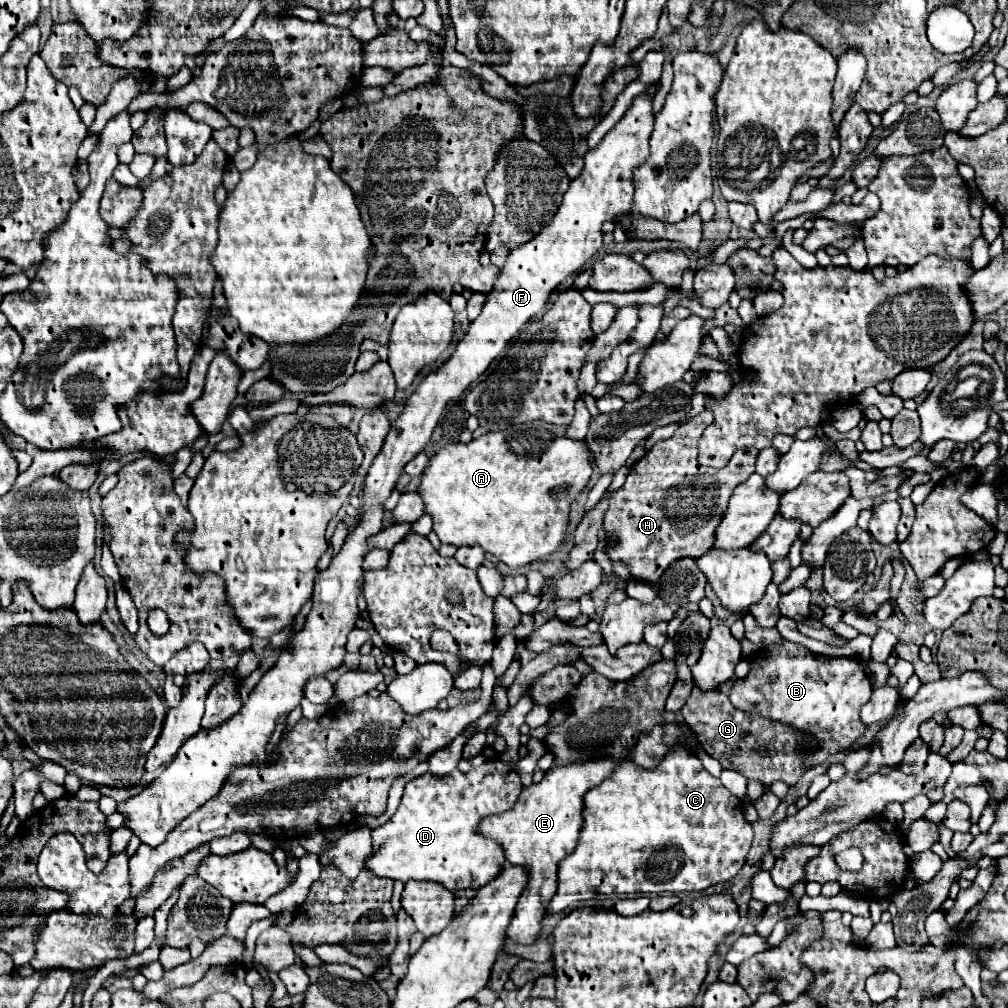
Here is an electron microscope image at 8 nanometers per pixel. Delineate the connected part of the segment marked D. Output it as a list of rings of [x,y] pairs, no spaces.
[[[500,759],[486,760],[481,766],[470,770],[460,771],[454,769],[452,773],[438,777],[432,771],[426,771],[424,775],[412,779],[402,795],[400,807],[394,813],[390,821],[376,827],[372,831],[372,855],[366,859],[364,867],[372,871],[376,877],[388,877],[398,879],[402,883],[416,879],[416,881],[436,881],[448,891],[458,889],[480,889],[486,883],[490,883],[504,865],[504,855],[498,843],[492,839],[486,839],[484,835],[476,833],[476,825],[486,815],[500,815],[514,807],[522,783],[518,773]]]

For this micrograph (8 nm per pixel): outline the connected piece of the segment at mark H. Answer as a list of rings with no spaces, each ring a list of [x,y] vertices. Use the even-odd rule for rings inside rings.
[[[702,411],[698,417],[682,425],[670,439],[656,443],[636,465],[632,465],[626,483],[618,489],[610,501],[604,515],[604,529],[614,531],[620,537],[618,545],[606,545],[612,563],[626,563],[632,577],[646,583],[656,583],[670,563],[690,557],[698,559],[714,543],[714,531],[724,515],[728,499],[736,487],[752,471],[756,461],[756,449],[740,449],[724,467],[724,477],[720,469],[700,467],[696,463],[698,439],[712,423],[712,413]],[[720,479],[732,485],[720,485]]]

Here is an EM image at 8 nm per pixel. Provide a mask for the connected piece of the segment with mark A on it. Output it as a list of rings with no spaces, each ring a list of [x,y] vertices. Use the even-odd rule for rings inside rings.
[[[530,421],[508,427],[506,431],[484,433],[468,445],[448,443],[440,447],[428,459],[428,467],[418,485],[424,511],[432,517],[432,531],[438,535],[440,543],[456,547],[480,545],[484,553],[494,555],[506,566],[501,572],[503,575],[554,553],[564,543],[562,537],[568,527],[568,509],[592,475],[592,461],[586,443],[570,441],[564,433],[566,427]]]

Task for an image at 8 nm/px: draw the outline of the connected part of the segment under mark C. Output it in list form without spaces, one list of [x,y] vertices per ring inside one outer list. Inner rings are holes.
[[[672,747],[672,749],[668,751],[668,755],[662,759],[662,763],[660,763],[654,771],[652,771],[652,769],[642,769],[640,765],[636,765],[636,763],[632,763],[632,761],[624,761],[624,763],[616,765],[614,771],[612,771],[612,775],[610,775],[608,779],[604,779],[598,787],[590,789],[590,791],[584,795],[584,811],[582,811],[582,819],[584,819],[584,823],[582,823],[582,829],[580,829],[580,835],[578,835],[578,845],[576,845],[576,849],[574,849],[568,857],[564,857],[564,859],[558,863],[558,893],[554,895],[554,899],[552,899],[552,903],[550,903],[550,911],[548,911],[548,915],[558,913],[558,911],[562,911],[562,909],[566,909],[566,907],[570,907],[570,905],[574,905],[574,903],[578,903],[578,901],[594,899],[596,895],[610,895],[610,893],[682,893],[682,891],[704,891],[704,889],[708,889],[708,887],[712,887],[712,885],[718,885],[718,883],[726,883],[726,881],[730,881],[730,879],[742,869],[742,865],[746,863],[746,855],[748,855],[748,849],[750,849],[750,845],[752,845],[752,825],[750,825],[748,821],[744,821],[742,803],[740,803],[740,801],[738,801],[728,789],[724,789],[724,785],[720,783],[720,779],[712,777],[712,775],[702,767],[700,759],[698,759],[692,751],[684,751],[684,747]]]

